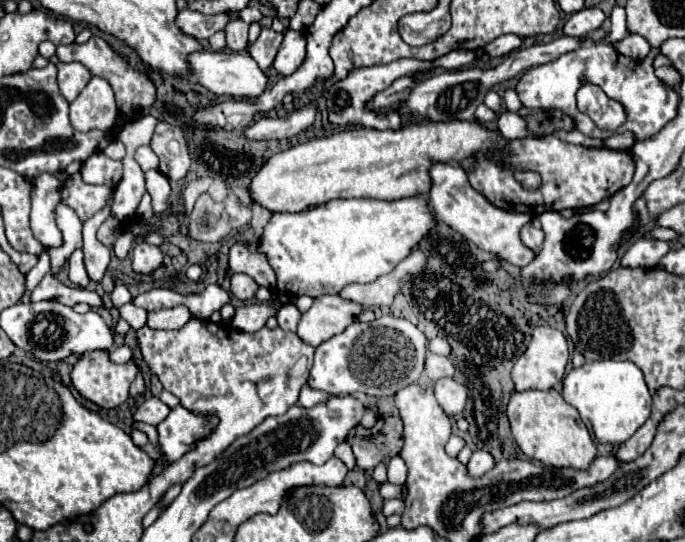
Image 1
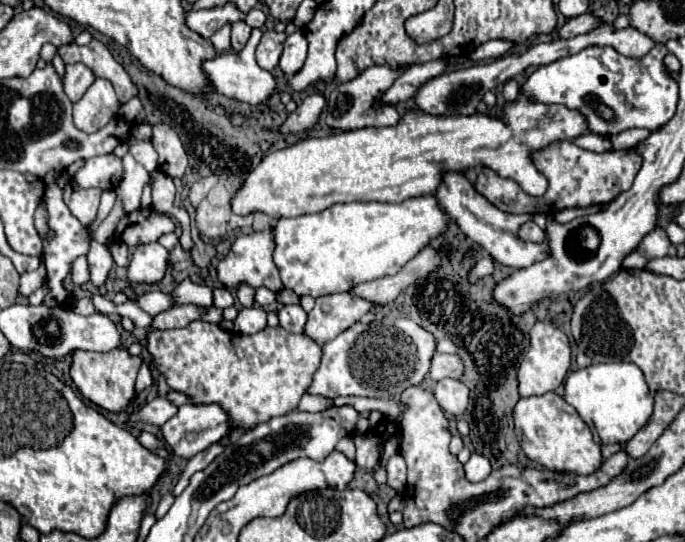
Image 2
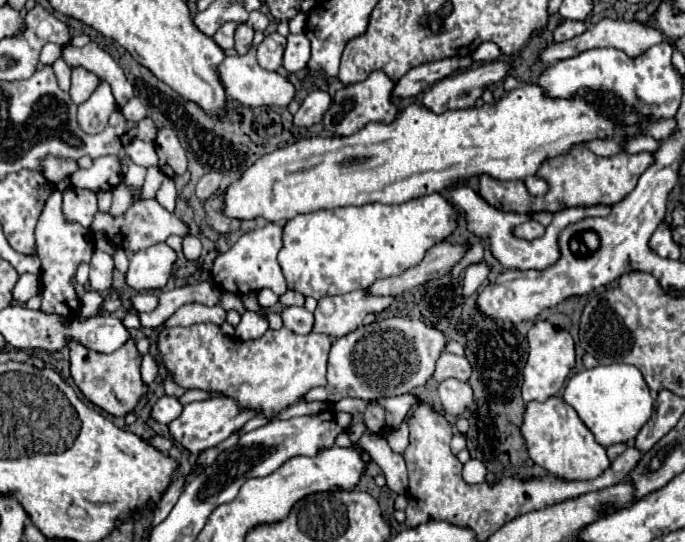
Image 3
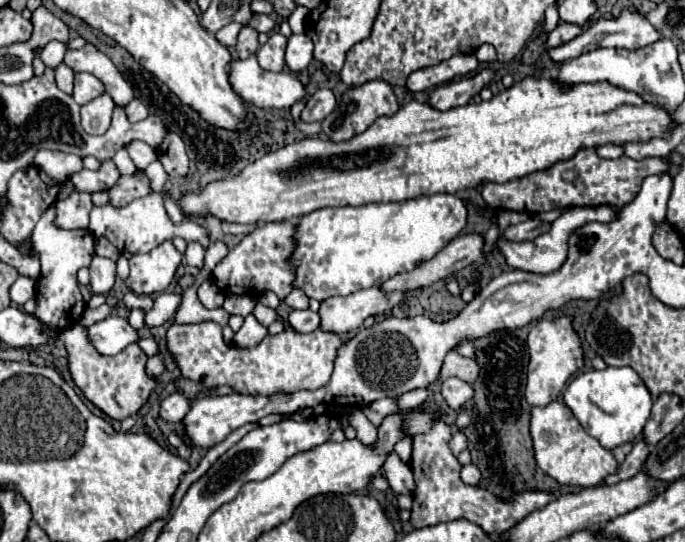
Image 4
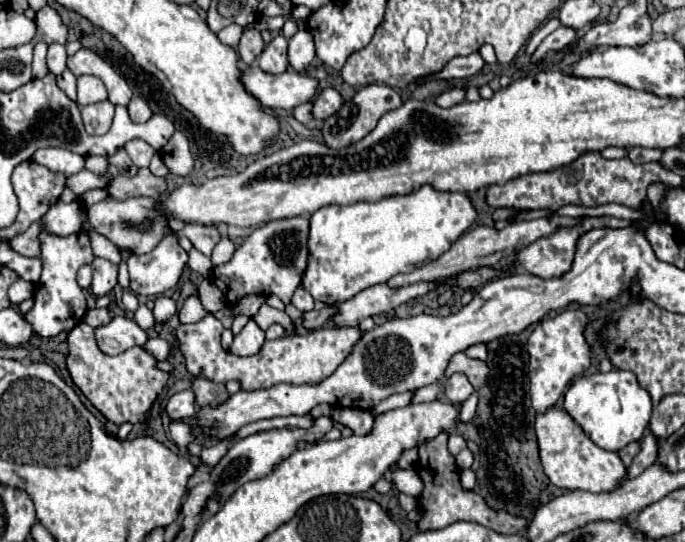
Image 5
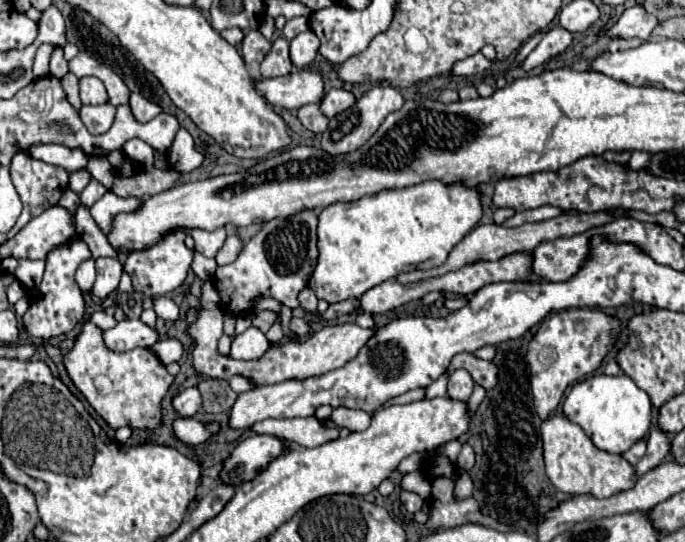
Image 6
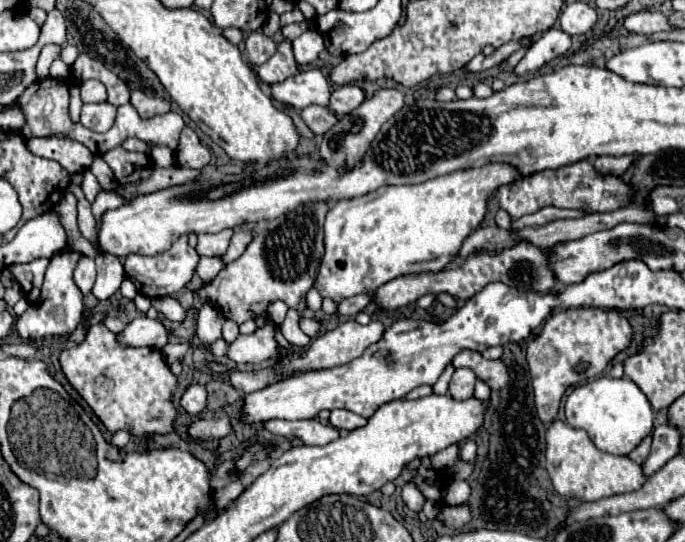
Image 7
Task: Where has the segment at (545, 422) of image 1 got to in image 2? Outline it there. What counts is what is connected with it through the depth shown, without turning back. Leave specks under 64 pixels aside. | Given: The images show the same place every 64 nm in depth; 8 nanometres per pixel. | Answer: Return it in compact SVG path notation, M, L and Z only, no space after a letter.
M556 392L520 398L512 410L512 418L520 448L530 460L542 464L544 468L556 472L592 474L592 470L600 466L600 446L592 440L590 428L584 424L578 412Z

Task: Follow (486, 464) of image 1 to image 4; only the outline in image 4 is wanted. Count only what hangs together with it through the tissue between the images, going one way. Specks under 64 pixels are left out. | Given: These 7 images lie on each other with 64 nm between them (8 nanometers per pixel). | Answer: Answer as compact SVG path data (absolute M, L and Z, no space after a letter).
M468 464L468 466L462 468L462 482L464 484L476 486L480 482L480 478L482 478L482 474L480 474L480 470L478 470L476 464Z

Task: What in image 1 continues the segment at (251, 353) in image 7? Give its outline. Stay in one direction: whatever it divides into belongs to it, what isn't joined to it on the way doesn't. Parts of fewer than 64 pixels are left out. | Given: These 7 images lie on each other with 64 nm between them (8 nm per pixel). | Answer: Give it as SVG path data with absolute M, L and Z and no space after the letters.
M272 292L272 300L270 304L266 302L256 302L256 304L246 304L236 308L234 316L232 316L232 326L242 330L242 332L256 332L260 328L264 328L266 320L270 316L276 316L278 308L282 306L282 302L278 300L278 294Z

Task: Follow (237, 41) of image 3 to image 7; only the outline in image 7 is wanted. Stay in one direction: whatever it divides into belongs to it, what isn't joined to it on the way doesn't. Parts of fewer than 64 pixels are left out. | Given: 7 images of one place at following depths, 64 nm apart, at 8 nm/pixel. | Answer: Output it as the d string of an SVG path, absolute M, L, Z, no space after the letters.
M260 30L250 32L250 36L246 38L246 60L250 64L264 64L272 54L276 52L276 42L268 36L264 36Z

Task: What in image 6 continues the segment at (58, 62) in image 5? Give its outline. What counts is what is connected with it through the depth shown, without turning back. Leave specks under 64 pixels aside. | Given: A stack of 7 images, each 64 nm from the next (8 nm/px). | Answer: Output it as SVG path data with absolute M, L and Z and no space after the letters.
M58 46L58 48L54 48L52 58L50 58L50 74L56 78L62 78L66 72L68 72L68 62L64 60L64 52Z

